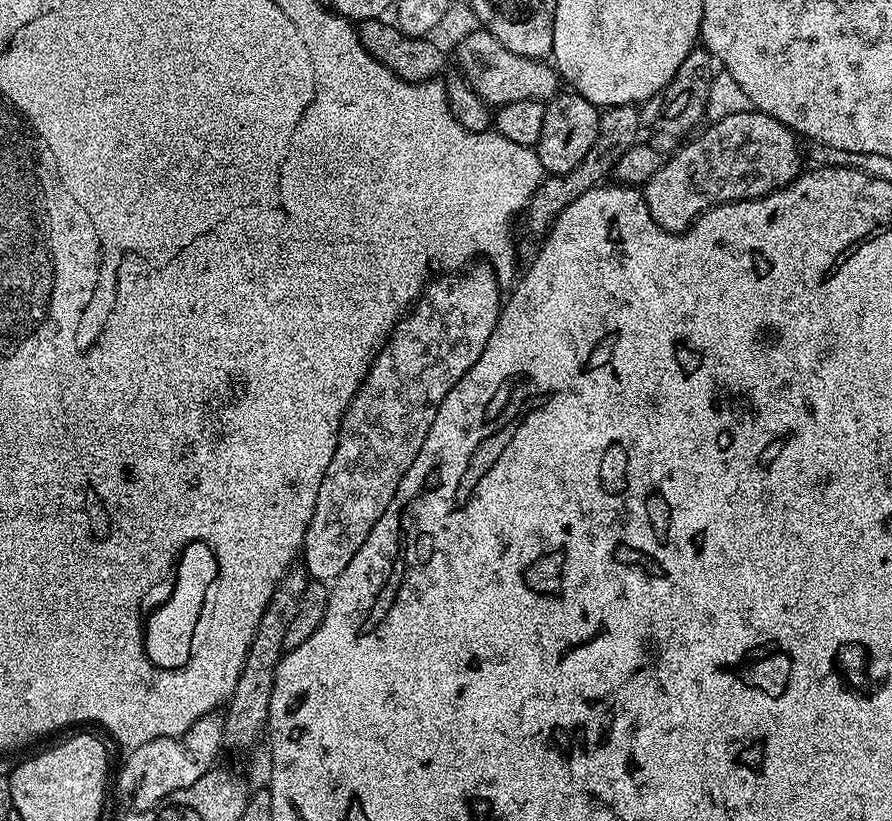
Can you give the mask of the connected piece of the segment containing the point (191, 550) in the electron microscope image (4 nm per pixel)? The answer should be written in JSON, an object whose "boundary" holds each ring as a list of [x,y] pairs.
{"boundary":[[[196,541],[188,543],[185,546],[182,544],[176,547],[176,557],[170,566],[170,582],[167,582],[168,593],[166,593],[166,600],[168,606],[174,606],[174,612],[168,612],[168,606],[162,608],[160,612],[156,612],[152,616],[152,620],[144,620],[144,649],[147,656],[156,666],[162,669],[174,669],[184,667],[194,651],[194,634],[197,635],[201,622],[201,612],[208,599],[217,576],[217,560],[216,555],[209,544]]]}

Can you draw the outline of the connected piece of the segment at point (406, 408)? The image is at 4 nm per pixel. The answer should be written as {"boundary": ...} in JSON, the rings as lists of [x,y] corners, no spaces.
{"boundary":[[[469,266],[459,274],[441,275],[441,280],[433,279],[420,299],[396,323],[380,351],[372,357],[372,364],[360,389],[340,419],[334,458],[330,458],[322,486],[318,486],[318,502],[306,530],[302,564],[313,581],[336,580],[338,574],[350,566],[350,558],[362,550],[362,542],[366,542],[370,530],[374,530],[374,522],[382,518],[406,470],[410,470],[410,462],[418,458],[418,450],[422,450],[422,442],[426,442],[426,434],[430,434],[430,426],[434,426],[434,414],[438,414],[442,398],[450,394],[462,374],[466,374],[466,370],[478,362],[478,354],[486,350],[486,342],[490,342],[490,334],[494,334],[494,326],[500,317],[502,285],[491,267],[476,267]]]}

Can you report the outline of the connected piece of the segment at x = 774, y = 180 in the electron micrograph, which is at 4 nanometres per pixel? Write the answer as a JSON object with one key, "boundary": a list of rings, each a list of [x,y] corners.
{"boundary":[[[764,112],[732,114],[707,126],[701,136],[693,135],[685,148],[669,160],[667,157],[642,186],[646,210],[662,230],[685,232],[713,204],[753,200],[776,192],[802,171],[801,141],[796,133]]]}

